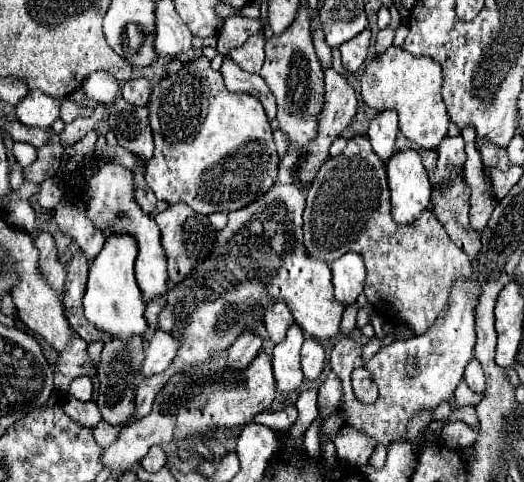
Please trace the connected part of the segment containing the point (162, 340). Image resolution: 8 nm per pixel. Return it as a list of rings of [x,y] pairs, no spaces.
[[[156,329],[150,341],[144,345],[144,363],[142,363],[142,375],[150,377],[154,373],[162,373],[170,363],[172,357],[176,357],[176,349],[180,349],[180,341],[172,337],[168,331]]]

